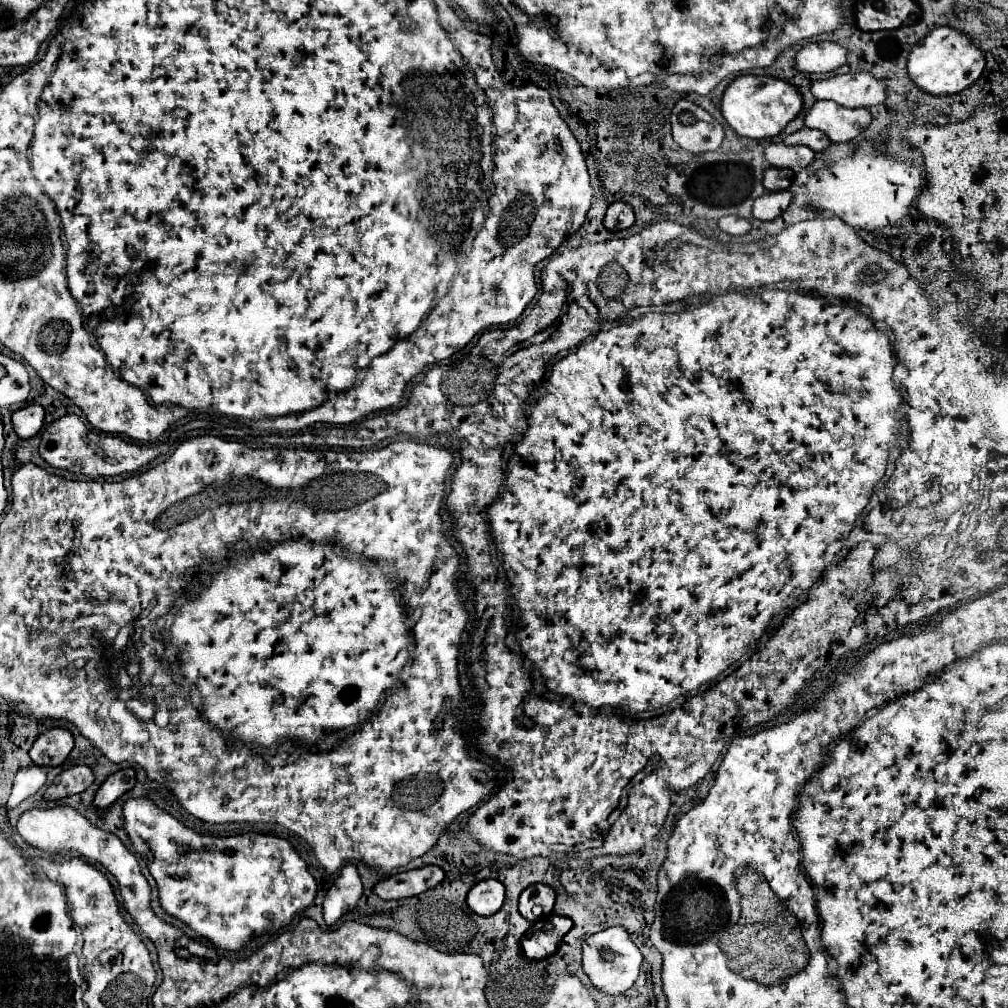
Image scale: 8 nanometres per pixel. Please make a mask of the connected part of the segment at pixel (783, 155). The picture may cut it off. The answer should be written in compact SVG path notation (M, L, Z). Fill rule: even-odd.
M771 143L767 149L765 149L765 157L769 161L769 165L773 167L787 167L787 169L803 169L807 167L813 157L815 157L815 151L805 147L805 145L785 145L785 143Z

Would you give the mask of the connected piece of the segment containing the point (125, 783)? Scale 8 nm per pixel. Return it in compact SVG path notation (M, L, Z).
M125 767L125 769L119 769L115 771L113 775L109 775L105 779L105 783L97 789L95 793L95 805L105 809L109 807L111 803L115 803L125 791L129 791L131 787L135 785L135 771L131 767Z

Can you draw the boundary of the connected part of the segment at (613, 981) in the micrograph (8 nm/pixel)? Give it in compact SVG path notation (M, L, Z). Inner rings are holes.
M609 927L605 931L599 931L591 937L587 937L583 945L583 971L587 973L591 985L607 995L621 995L639 977L643 955L637 949L637 945L631 941L629 933L623 927Z

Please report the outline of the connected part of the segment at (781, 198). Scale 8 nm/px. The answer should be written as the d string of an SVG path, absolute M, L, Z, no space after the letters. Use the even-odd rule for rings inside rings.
M767 191L765 195L757 197L753 205L753 217L761 221L771 221L779 217L791 203L791 191Z

